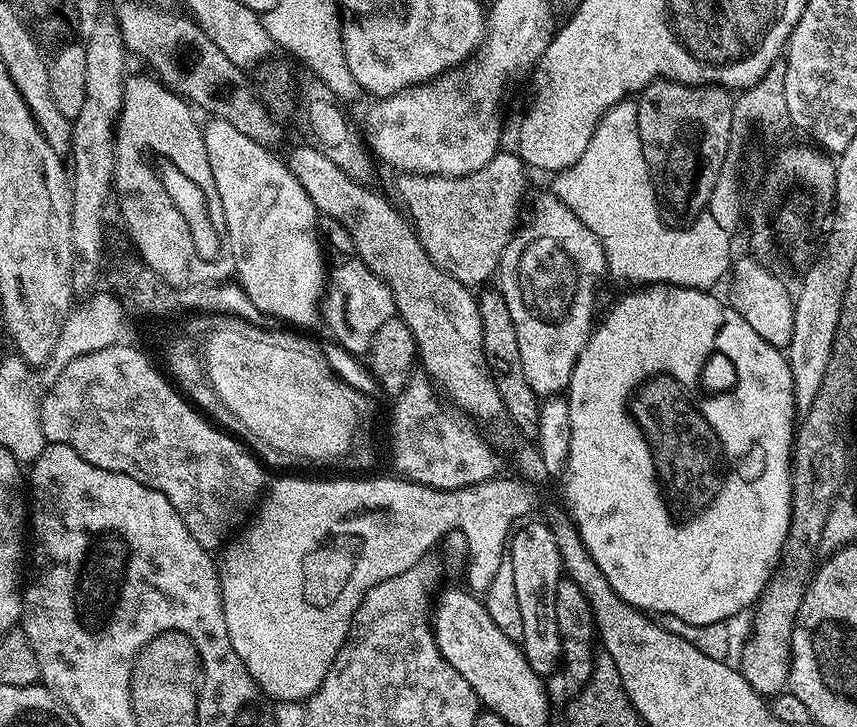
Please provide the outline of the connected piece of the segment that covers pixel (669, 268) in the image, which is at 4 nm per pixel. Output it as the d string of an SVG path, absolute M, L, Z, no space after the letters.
M635 99L618 101L596 124L586 150L582 150L582 158L578 158L574 166L555 173L551 180L550 191L566 206L570 206L570 210L574 210L574 214L578 214L578 218L582 218L582 222L586 222L586 226L594 230L598 242L602 242L609 277L629 280L632 286L673 284L683 288L712 290L720 279L724 280L729 275L734 261L733 237L726 230L722 230L722 226L718 226L712 216L701 214L691 221L690 226L669 226L666 223L660 202L656 199L654 177L644 157L642 138L638 138L638 110Z

